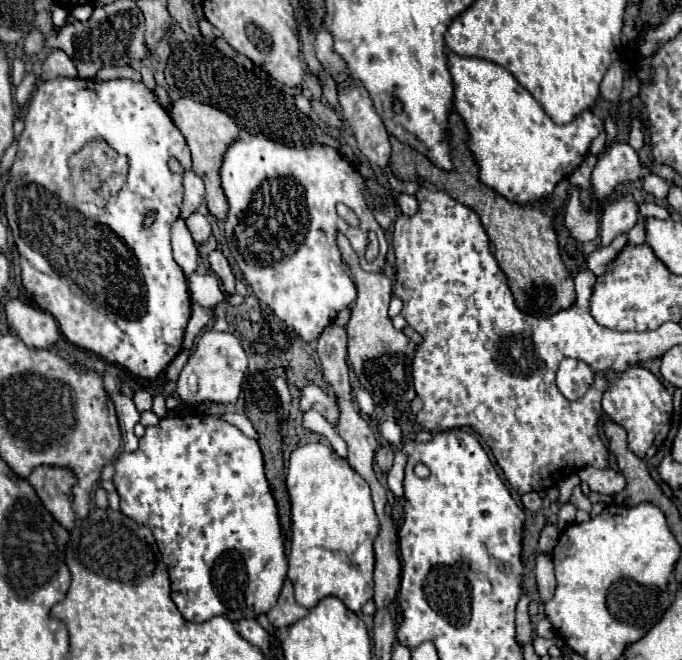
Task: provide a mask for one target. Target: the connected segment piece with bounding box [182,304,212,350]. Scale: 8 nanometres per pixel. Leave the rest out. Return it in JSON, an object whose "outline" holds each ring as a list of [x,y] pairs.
{"outline":[[[192,304],[192,316],[190,316],[188,326],[186,326],[182,350],[188,350],[188,348],[194,346],[196,336],[200,334],[200,330],[202,330],[210,320],[212,320],[212,310],[204,310],[204,308],[200,308],[200,304]]]}

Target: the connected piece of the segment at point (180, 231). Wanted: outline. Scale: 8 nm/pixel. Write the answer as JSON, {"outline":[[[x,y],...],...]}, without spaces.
{"outline":[[[178,218],[172,224],[172,250],[174,250],[176,264],[182,268],[184,276],[188,278],[198,266],[198,250],[182,218]]]}

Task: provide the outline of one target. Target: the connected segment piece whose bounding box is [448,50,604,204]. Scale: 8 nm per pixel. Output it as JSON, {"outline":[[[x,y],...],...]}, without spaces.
{"outline":[[[448,50],[448,68],[454,84],[454,108],[466,124],[468,148],[476,164],[480,166],[480,182],[488,188],[494,188],[500,196],[504,196],[510,202],[528,204],[552,194],[554,186],[560,180],[568,178],[570,172],[574,172],[574,168],[578,168],[578,164],[584,160],[584,154],[588,154],[590,142],[600,134],[600,130],[604,130],[604,122],[590,110],[578,114],[572,124],[554,124],[546,116],[542,106],[536,102],[536,98],[508,70],[494,62],[458,56],[452,50]]]}

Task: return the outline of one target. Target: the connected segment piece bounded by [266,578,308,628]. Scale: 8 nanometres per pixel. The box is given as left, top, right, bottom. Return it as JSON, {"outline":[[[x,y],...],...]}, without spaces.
{"outline":[[[286,578],[282,592],[278,596],[276,606],[266,614],[268,620],[276,626],[276,628],[286,628],[294,622],[298,622],[300,618],[304,618],[308,614],[306,608],[302,608],[296,600],[294,600],[294,590],[292,590],[292,582]]]}

